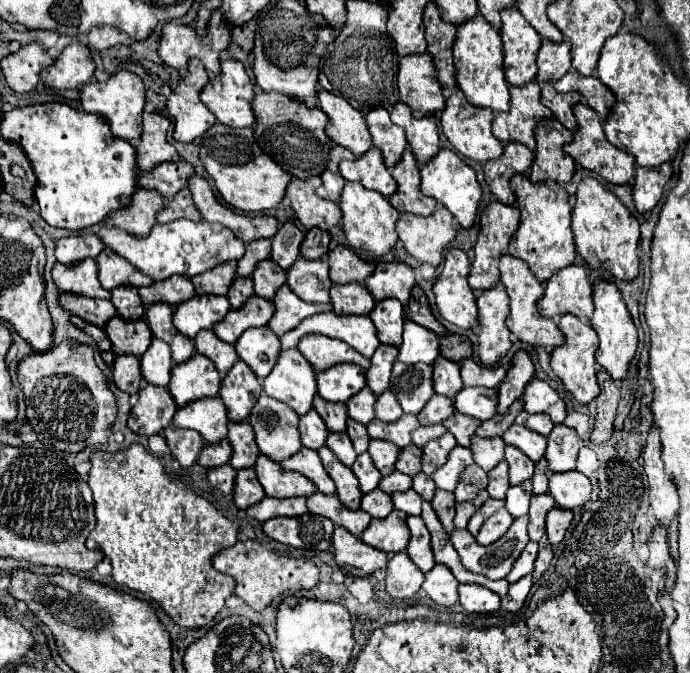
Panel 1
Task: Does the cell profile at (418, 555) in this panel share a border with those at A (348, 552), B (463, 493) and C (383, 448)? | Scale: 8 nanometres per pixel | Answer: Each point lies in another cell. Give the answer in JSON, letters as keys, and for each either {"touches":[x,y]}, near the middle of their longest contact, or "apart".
{"A":"apart","B":"apart","C":"apart"}

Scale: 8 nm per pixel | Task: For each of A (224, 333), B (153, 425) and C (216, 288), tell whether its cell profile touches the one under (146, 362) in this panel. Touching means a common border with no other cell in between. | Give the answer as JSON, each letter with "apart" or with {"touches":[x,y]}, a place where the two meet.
{"A":"apart","B":{"touches":[156,385]},"C":"apart"}

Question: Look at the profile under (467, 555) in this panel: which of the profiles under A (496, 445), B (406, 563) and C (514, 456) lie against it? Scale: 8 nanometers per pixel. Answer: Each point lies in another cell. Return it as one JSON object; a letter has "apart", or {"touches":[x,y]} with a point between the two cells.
{"A":"apart","B":"apart","C":"apart"}

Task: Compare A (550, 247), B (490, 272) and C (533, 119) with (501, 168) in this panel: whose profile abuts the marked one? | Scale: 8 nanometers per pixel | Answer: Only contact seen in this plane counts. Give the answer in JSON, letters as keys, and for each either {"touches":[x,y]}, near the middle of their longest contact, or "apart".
{"A":{"touches":[511,187]},"B":{"touches":[503,203]},"C":{"touches":[521,144]}}

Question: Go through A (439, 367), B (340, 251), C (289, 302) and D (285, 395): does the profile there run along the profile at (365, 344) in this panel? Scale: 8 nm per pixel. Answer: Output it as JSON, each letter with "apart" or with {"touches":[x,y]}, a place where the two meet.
{"A":"apart","B":"apart","C":{"touches":[303,320]},"D":{"touches":[288,348]}}

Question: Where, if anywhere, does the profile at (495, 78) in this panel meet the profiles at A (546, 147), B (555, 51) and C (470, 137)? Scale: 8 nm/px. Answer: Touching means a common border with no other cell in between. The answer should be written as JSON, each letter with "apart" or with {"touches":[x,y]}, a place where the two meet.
{"A":"apart","B":"apart","C":{"touches":[472,104]}}

